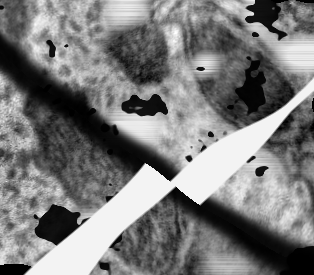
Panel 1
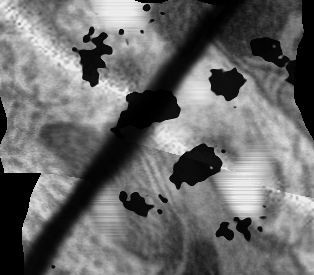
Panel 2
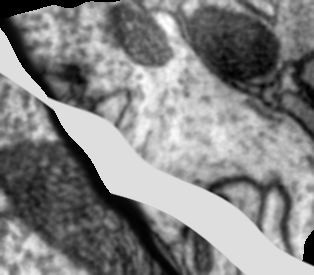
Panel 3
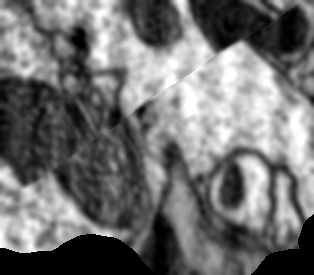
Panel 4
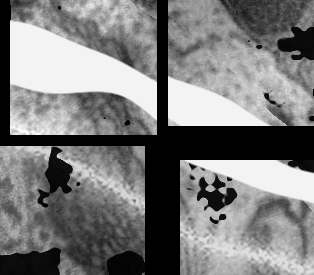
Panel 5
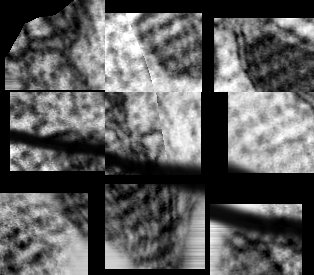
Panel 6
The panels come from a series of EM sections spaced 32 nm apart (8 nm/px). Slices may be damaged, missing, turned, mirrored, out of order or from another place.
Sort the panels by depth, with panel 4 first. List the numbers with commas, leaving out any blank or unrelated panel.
4, 3, 1, 6, 2, 5

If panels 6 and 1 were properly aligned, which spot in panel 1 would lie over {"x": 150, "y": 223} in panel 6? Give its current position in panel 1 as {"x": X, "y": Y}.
{"x": 156, "y": 228}

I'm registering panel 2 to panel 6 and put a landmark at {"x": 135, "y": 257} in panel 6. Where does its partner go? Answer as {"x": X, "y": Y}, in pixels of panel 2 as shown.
{"x": 146, "y": 255}

